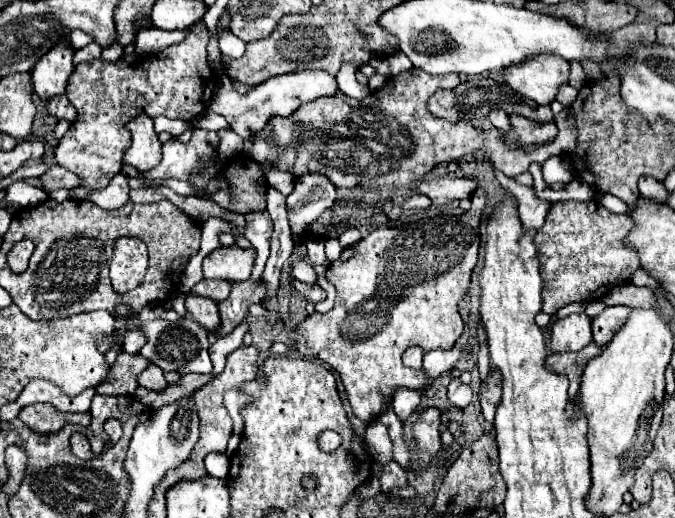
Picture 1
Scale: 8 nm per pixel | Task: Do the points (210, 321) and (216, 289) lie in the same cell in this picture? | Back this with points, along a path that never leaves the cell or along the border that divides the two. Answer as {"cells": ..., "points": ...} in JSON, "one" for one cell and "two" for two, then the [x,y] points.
{"cells":"two","points":[[190,293],[197,294],[198,296],[205,296],[206,298],[212,299],[214,302],[217,303]]}

